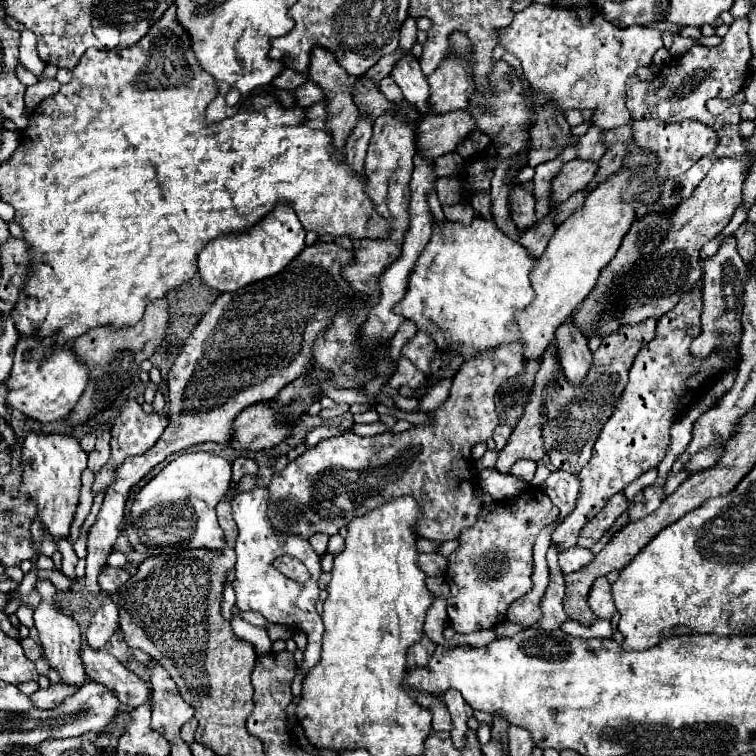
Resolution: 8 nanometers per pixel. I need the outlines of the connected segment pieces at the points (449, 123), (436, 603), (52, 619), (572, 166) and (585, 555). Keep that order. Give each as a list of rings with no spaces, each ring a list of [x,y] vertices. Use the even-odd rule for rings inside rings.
[[[452,111],[450,115],[436,115],[436,117],[422,117],[418,121],[418,139],[416,145],[436,159],[444,153],[456,151],[456,147],[470,135],[476,127],[472,113],[466,111]]]
[[[435,598],[426,613],[426,627],[424,633],[438,645],[442,645],[442,635],[445,619],[447,619],[446,601],[442,598]]]
[[[40,579],[36,583],[36,591],[40,593],[40,605],[34,611],[34,625],[38,629],[40,635],[40,645],[44,649],[44,655],[50,661],[50,667],[56,667],[60,671],[62,681],[66,683],[78,683],[82,685],[86,681],[86,673],[82,667],[82,659],[80,659],[80,651],[82,651],[82,629],[80,625],[74,621],[72,615],[68,615],[64,611],[64,607],[60,605],[60,601],[56,599],[58,589],[48,581],[48,579]]]
[[[572,159],[568,161],[560,173],[552,179],[552,201],[562,203],[572,193],[582,191],[588,187],[588,183],[596,177],[598,163],[586,161],[586,159]]]
[[[570,547],[570,549],[564,549],[560,551],[558,555],[558,565],[562,569],[564,575],[570,575],[570,573],[576,573],[580,571],[586,563],[590,563],[594,559],[592,551],[590,549],[580,549],[580,547]]]

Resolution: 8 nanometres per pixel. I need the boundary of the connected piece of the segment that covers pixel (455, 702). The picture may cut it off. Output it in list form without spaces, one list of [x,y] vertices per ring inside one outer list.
[[[444,691],[444,703],[452,715],[452,741],[454,741],[454,747],[462,747],[464,745],[464,733],[468,731],[468,725],[466,721],[472,717],[472,709],[468,707],[468,703],[462,699],[462,695],[458,691]]]

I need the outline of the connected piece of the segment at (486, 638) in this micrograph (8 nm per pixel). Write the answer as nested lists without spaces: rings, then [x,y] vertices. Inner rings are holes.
[[[486,629],[486,631],[480,631],[480,633],[470,633],[470,635],[464,635],[462,639],[466,639],[466,643],[474,643],[474,647],[484,647],[496,639],[502,639],[494,629]]]

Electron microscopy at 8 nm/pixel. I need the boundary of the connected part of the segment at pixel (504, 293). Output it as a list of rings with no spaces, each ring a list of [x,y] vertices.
[[[476,215],[470,225],[458,225],[446,221],[444,227],[434,219],[434,235],[422,251],[416,271],[410,275],[406,297],[394,307],[398,315],[414,321],[418,331],[430,335],[438,349],[444,349],[448,355],[458,355],[464,361],[474,359],[478,353],[494,351],[502,345],[518,343],[520,329],[516,325],[516,313],[524,311],[534,301],[534,291],[530,285],[530,271],[538,263],[538,257],[532,257],[528,249],[502,233],[494,219],[484,219]]]

